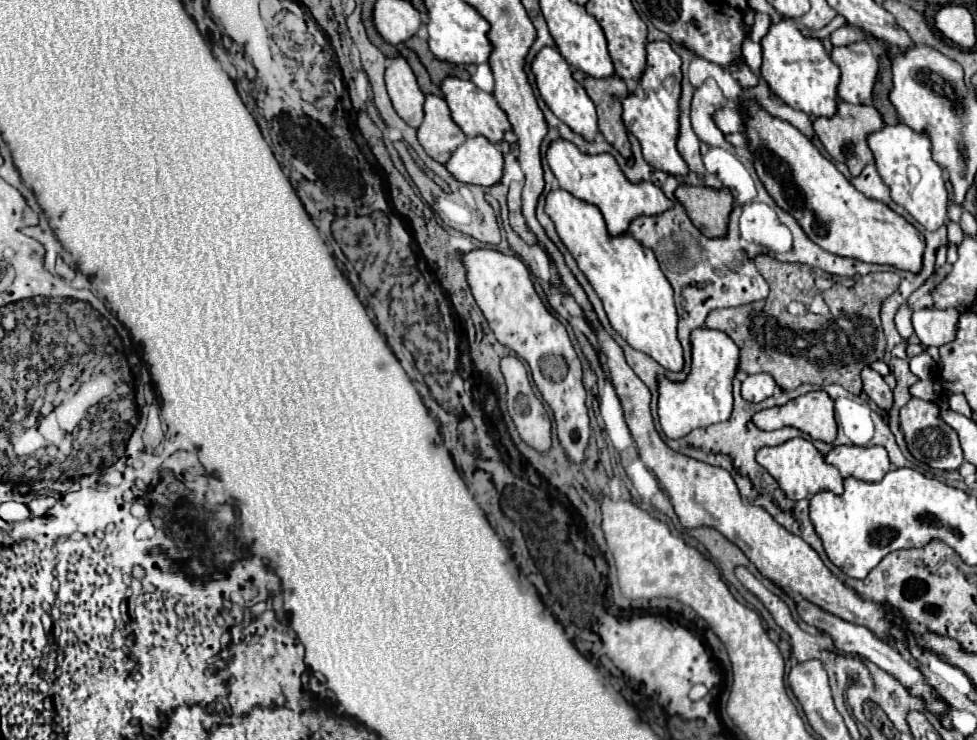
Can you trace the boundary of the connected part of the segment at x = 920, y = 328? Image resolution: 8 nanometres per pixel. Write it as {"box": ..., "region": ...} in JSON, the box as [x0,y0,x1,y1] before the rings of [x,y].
{"box":[912,309,958,347],"region":[[[918,309],[912,313],[914,331],[926,347],[940,347],[956,337],[958,309]]]}

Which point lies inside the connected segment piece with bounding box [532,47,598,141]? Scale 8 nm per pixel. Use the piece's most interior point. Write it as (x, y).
(563, 94)

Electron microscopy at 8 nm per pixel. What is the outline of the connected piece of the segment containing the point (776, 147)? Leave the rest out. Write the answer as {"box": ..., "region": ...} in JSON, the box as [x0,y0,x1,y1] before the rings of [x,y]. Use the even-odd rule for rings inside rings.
{"box":[744,101,926,273],"region":[[[746,101],[744,107],[748,111],[744,117],[748,149],[760,181],[770,197],[800,223],[816,245],[840,257],[920,273],[926,241],[914,225],[888,205],[864,197],[796,127],[770,117],[752,101]]]}

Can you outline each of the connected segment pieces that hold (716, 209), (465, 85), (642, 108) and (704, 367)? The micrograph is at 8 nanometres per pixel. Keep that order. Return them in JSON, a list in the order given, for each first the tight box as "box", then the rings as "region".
[{"box":[676,185,734,237],"region":[[[682,185],[676,189],[676,199],[686,207],[692,223],[706,237],[724,237],[728,229],[730,211],[734,197],[728,189],[708,189],[708,187],[690,187]]]},{"box":[440,77,512,143],"region":[[[446,77],[442,81],[440,89],[444,93],[444,99],[446,99],[450,111],[452,111],[454,123],[464,131],[466,137],[484,135],[488,141],[500,143],[504,139],[504,133],[512,129],[512,125],[508,121],[508,115],[500,109],[500,105],[494,99],[494,95],[478,89],[472,81],[464,81],[464,79],[458,79],[458,77]]]},{"box":[622,41,688,175],"region":[[[666,41],[648,43],[648,65],[634,95],[622,101],[622,119],[626,129],[634,133],[642,145],[644,159],[666,175],[688,175],[688,165],[676,149],[680,135],[680,93],[682,93],[682,61]]]},{"box":[658,329,740,439],"region":[[[696,329],[692,331],[692,371],[684,383],[672,383],[660,379],[660,399],[658,415],[664,433],[670,439],[680,439],[696,427],[706,427],[712,423],[726,421],[732,413],[732,381],[740,365],[738,345],[724,333],[716,329]]]}]

